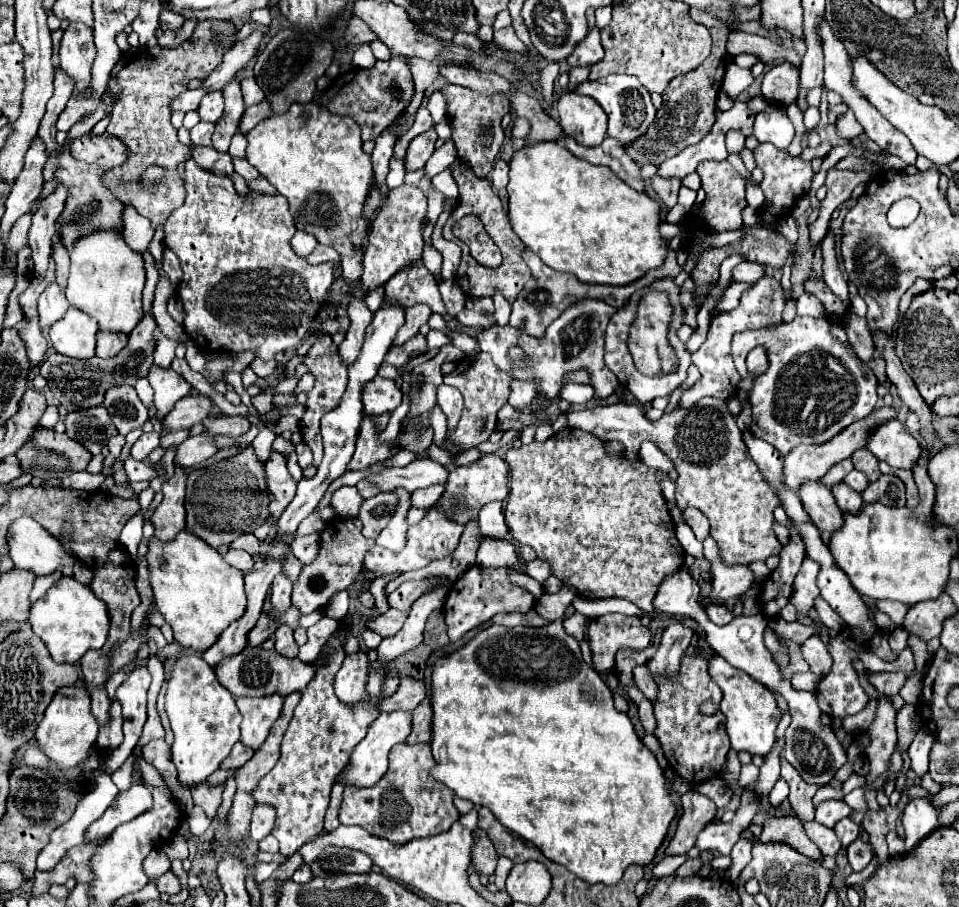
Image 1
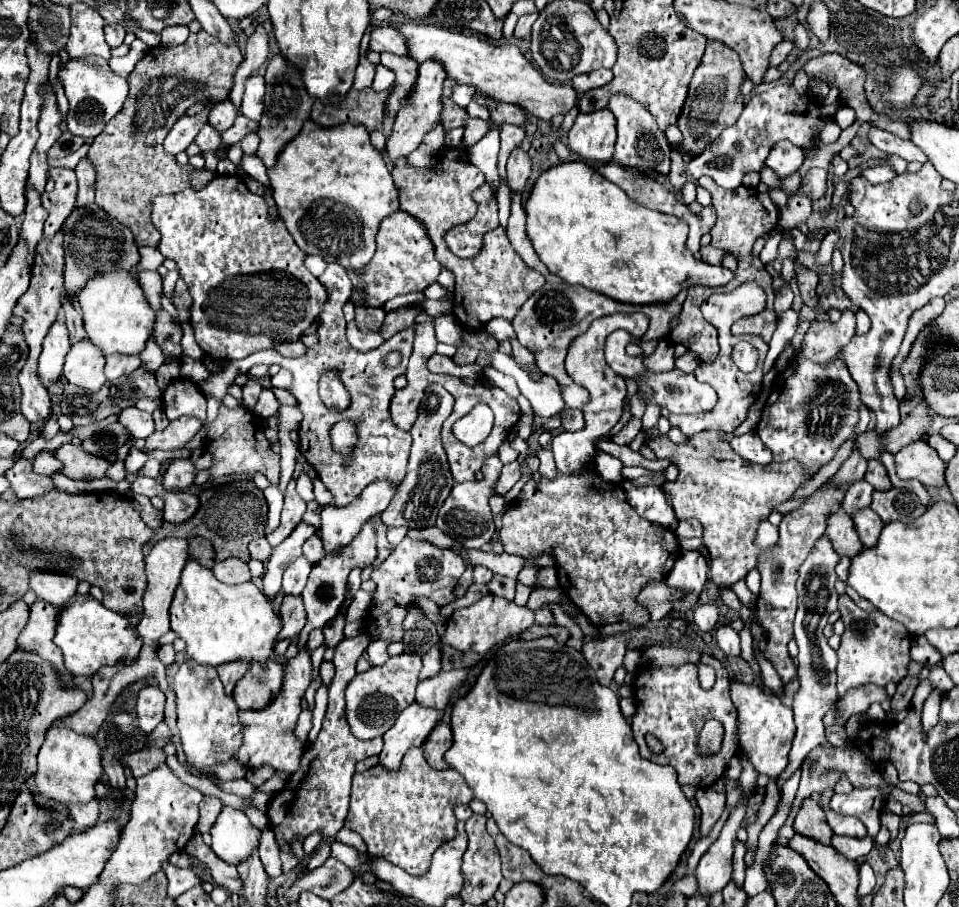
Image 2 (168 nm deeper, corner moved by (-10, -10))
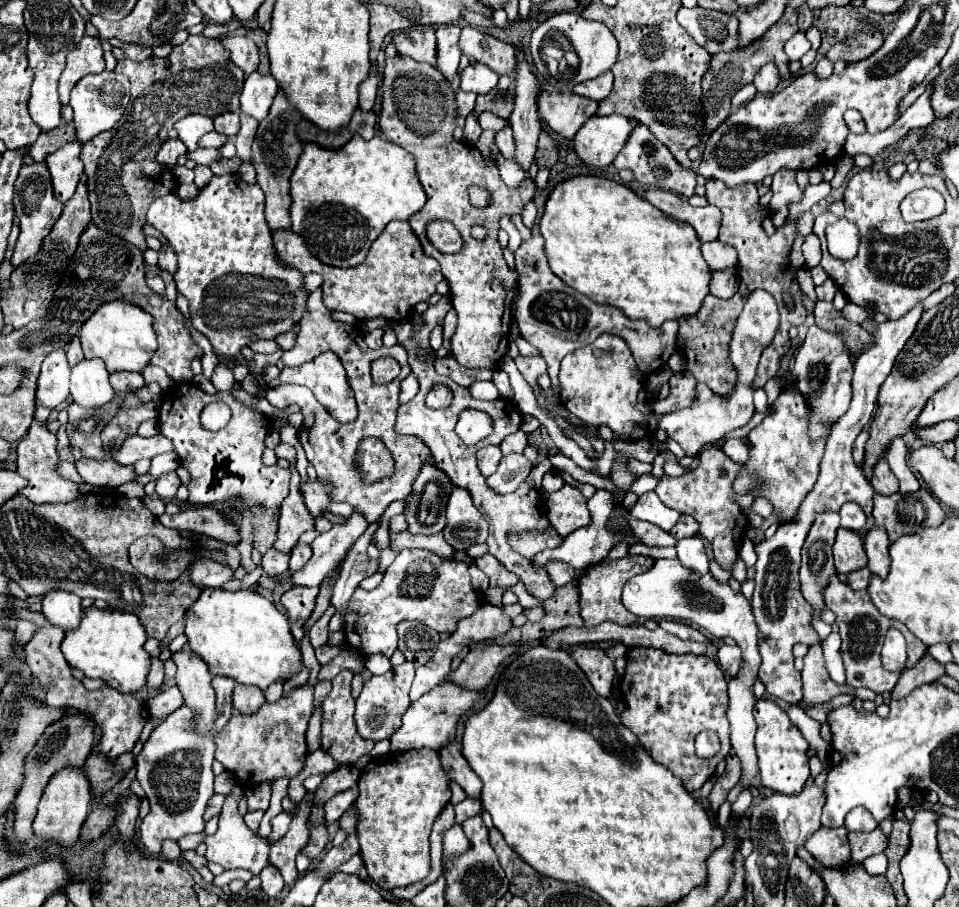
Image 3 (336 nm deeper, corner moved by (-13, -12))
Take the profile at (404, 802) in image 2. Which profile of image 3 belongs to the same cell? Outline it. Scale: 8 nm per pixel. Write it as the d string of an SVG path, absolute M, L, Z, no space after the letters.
M406 750L380 758L384 760L370 760L358 780L360 796L354 802L358 810L356 836L368 876L378 886L392 890L394 886L420 882L430 874L428 840L432 824L450 802L452 790L436 750Z

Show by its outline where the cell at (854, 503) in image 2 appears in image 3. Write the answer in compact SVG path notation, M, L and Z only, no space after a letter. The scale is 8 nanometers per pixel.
M846 502L840 508L840 518L842 518L842 522L840 522L842 528L850 528L850 530L856 530L856 532L860 532L864 528L864 524L868 522L862 506L856 504L856 502Z

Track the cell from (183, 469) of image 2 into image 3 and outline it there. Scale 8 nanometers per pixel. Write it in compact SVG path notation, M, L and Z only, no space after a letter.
M168 472L168 474L162 474L156 482L156 494L164 500L172 500L176 496L176 490L180 488L180 478L176 472Z

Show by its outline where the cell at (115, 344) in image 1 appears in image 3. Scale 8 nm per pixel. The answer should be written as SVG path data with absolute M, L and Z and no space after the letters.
M112 372L110 384L116 392L132 392L144 386L144 378L140 372Z

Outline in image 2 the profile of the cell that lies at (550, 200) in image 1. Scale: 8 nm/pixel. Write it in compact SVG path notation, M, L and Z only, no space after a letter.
M567 162L567 164L559 164L553 166L551 170L543 172L525 204L525 212L527 212L527 234L529 240L537 252L537 256L541 258L541 262L549 268L551 274L561 276L565 282L569 284L581 284L593 292L605 294L617 302L625 302L625 304L665 304L669 300L673 300L683 288L691 288L691 286L723 286L729 280L733 280L733 272L723 268L723 266L711 266L711 264L701 264L699 260L693 258L693 254L687 250L685 242L687 242L687 232L689 226L683 220L677 220L675 216L663 214L663 212L655 212L655 210L647 210L645 206L639 206L637 202L631 202L631 198L627 198L627 194L617 188L613 182L609 182L607 178L603 178L597 170L593 170L591 166L583 164L583 162Z

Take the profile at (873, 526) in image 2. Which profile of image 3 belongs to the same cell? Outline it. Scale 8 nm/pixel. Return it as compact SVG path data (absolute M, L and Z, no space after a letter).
M874 526L864 534L864 550L868 554L868 568L872 574L878 574L882 578L888 574L888 568L890 568L888 546L890 546L890 540L884 528Z

